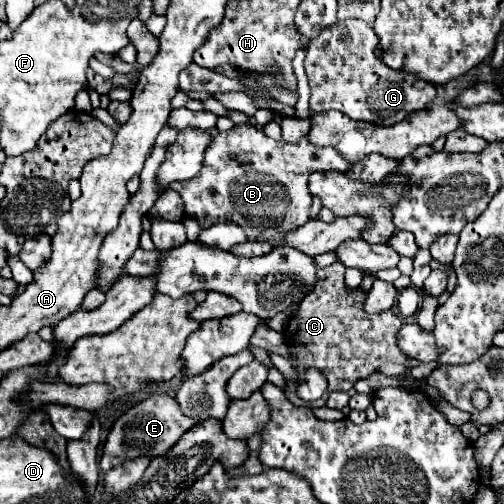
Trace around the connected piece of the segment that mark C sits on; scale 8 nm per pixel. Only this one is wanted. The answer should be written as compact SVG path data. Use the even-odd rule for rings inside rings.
M332 263L324 269L318 269L316 271L318 281L316 281L314 291L300 301L298 311L288 319L288 323L284 327L284 339L288 343L288 351L290 351L290 355L296 357L296 361L292 363L294 369L298 369L302 365L316 365L328 379L328 391L352 389L358 379L374 373L380 367L380 363L384 363L384 361L400 361L402 365L408 363L408 359L402 357L402 353L396 345L396 333L402 327L402 319L394 311L384 311L378 315L364 313L362 301L366 295L360 289L354 289L352 293L346 291L344 271L346 269L340 263Z

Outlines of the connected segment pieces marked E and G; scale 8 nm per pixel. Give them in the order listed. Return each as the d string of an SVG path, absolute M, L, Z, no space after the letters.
M150 395L146 401L134 405L128 413L124 413L114 427L110 429L110 435L106 439L104 445L104 453L100 459L100 467L102 471L110 471L114 467L118 467L124 461L132 461L144 453L148 453L150 459L154 459L158 453L166 453L192 425L196 425L198 421L192 417L184 417L180 413L180 407L176 405L176 401L166 395Z
M356 19L338 21L330 29L324 29L324 33L320 33L320 37L316 37L316 41L308 43L304 67L306 67L306 75L308 75L308 83L310 83L312 113L324 113L324 111L334 109L334 111L342 111L344 115L348 115L350 119L356 119L356 121L368 121L374 125L392 127L394 123L404 121L404 117L408 117L410 113L416 113L416 111L422 111L428 107L428 103L436 95L436 87L428 85L428 81L422 81L418 77L400 73L400 71L384 65L384 61L380 61L380 57L376 55L378 43L380 41L378 41L378 35L374 33L372 25L364 25L364 21L356 21Z

